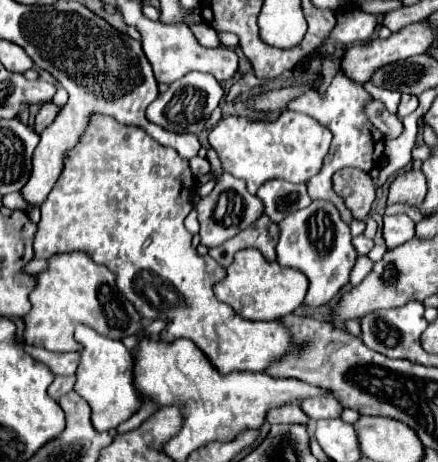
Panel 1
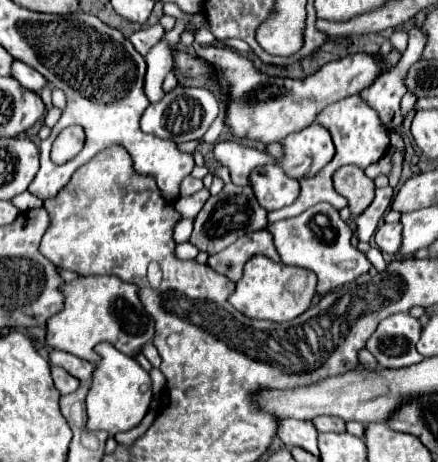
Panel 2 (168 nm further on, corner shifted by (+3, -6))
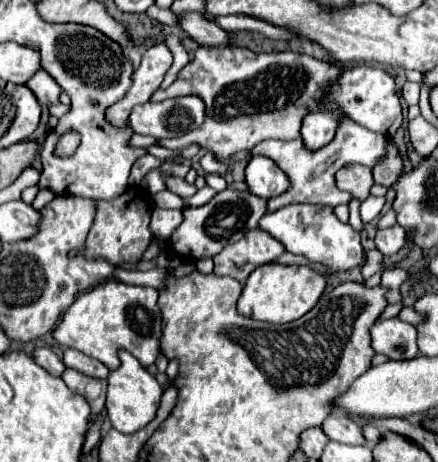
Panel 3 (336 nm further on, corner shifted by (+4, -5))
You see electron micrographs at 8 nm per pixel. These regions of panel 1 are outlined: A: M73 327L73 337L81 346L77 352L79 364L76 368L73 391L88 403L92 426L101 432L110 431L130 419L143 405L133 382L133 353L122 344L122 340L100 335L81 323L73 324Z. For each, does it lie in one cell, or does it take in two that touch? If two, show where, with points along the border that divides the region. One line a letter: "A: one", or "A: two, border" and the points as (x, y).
A: one

